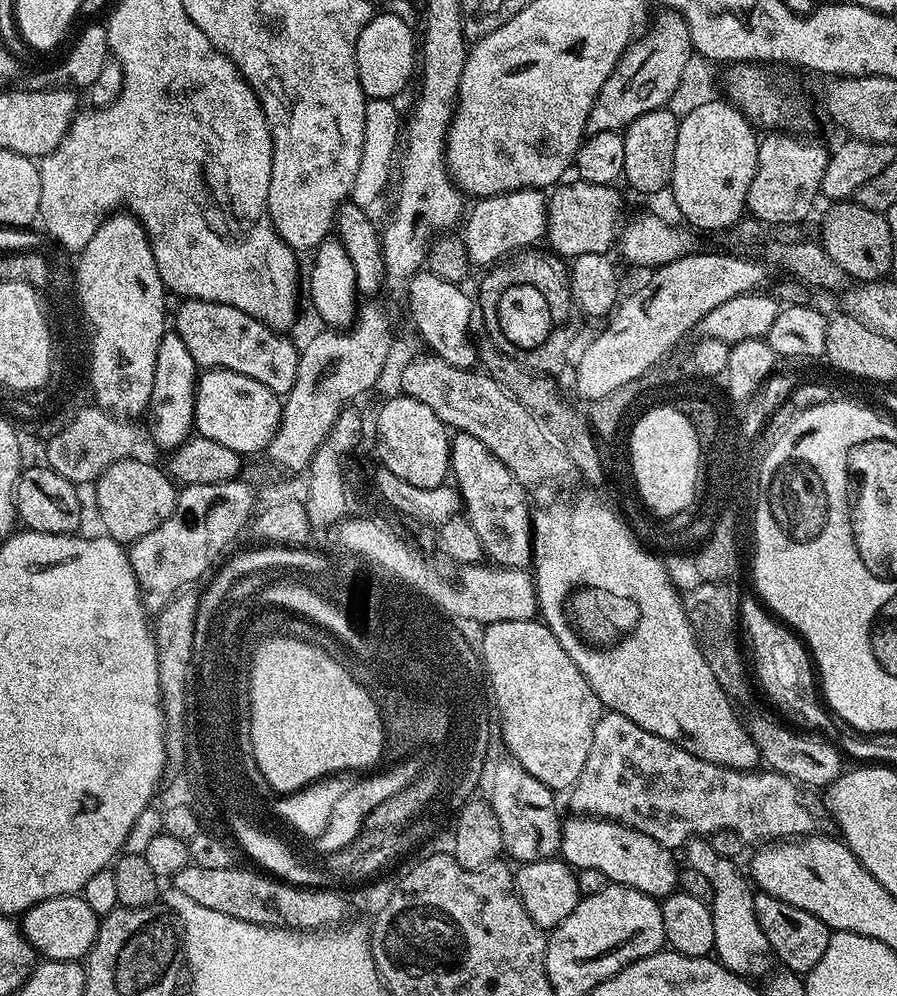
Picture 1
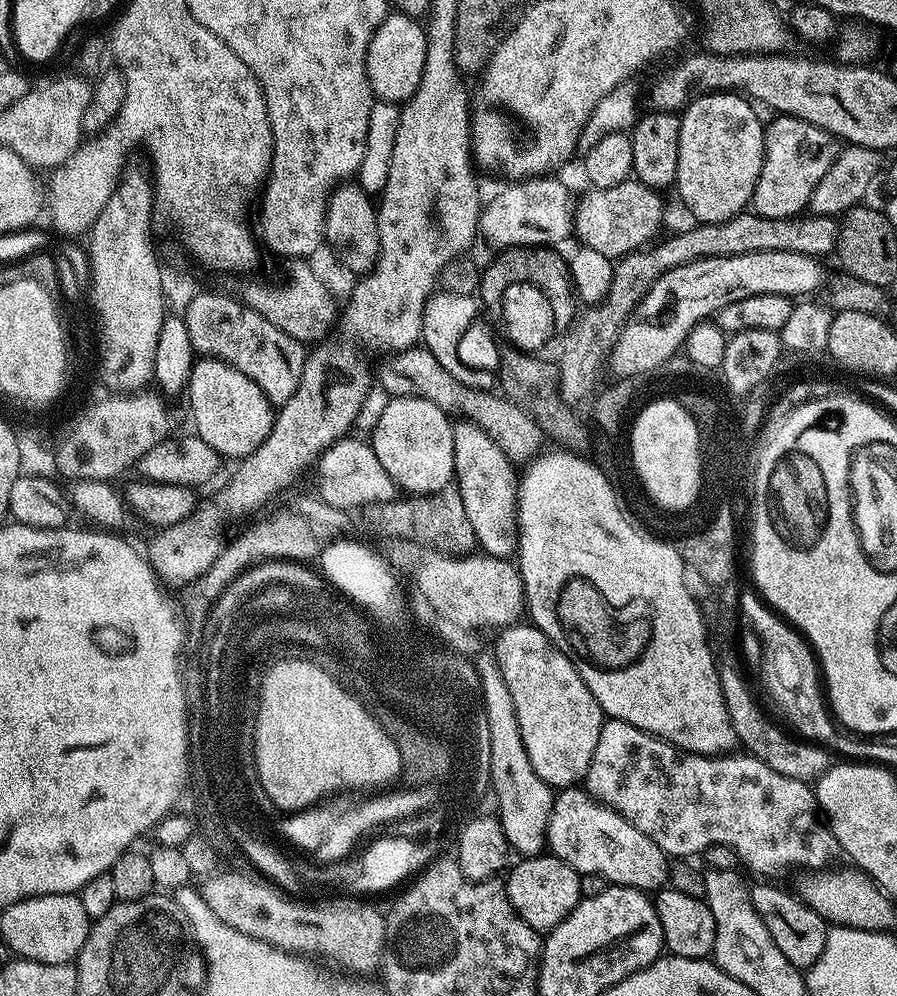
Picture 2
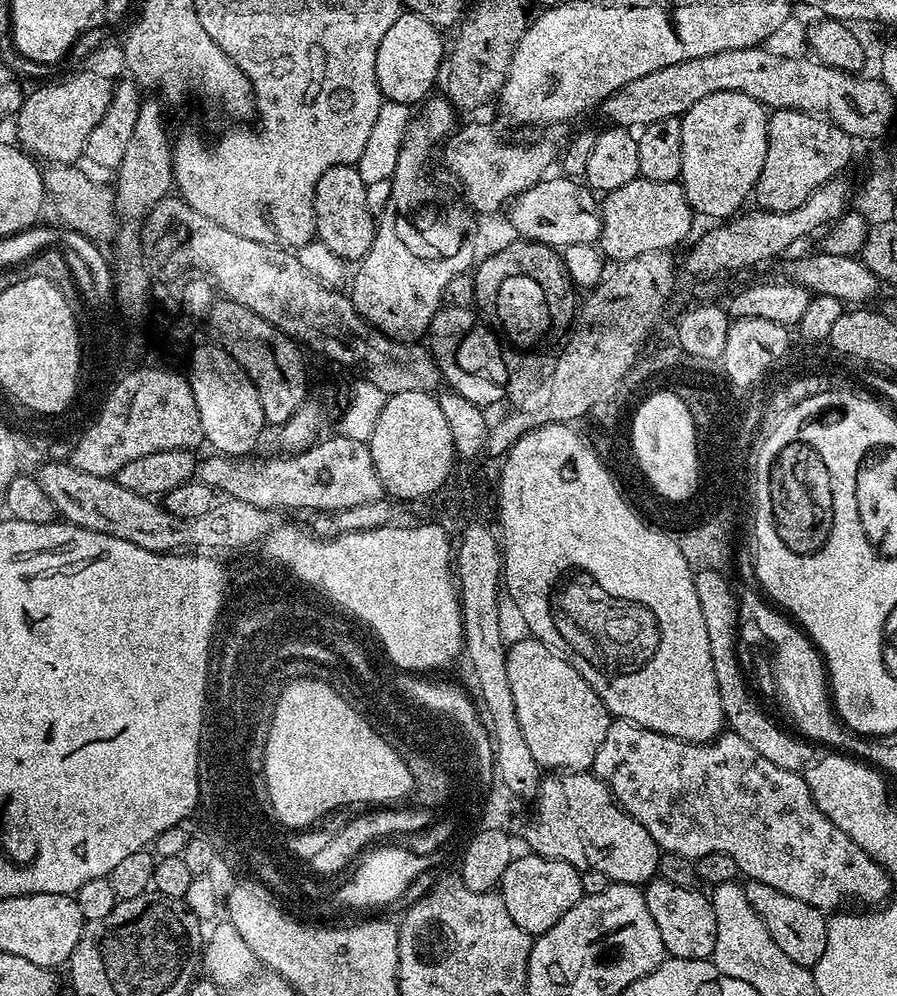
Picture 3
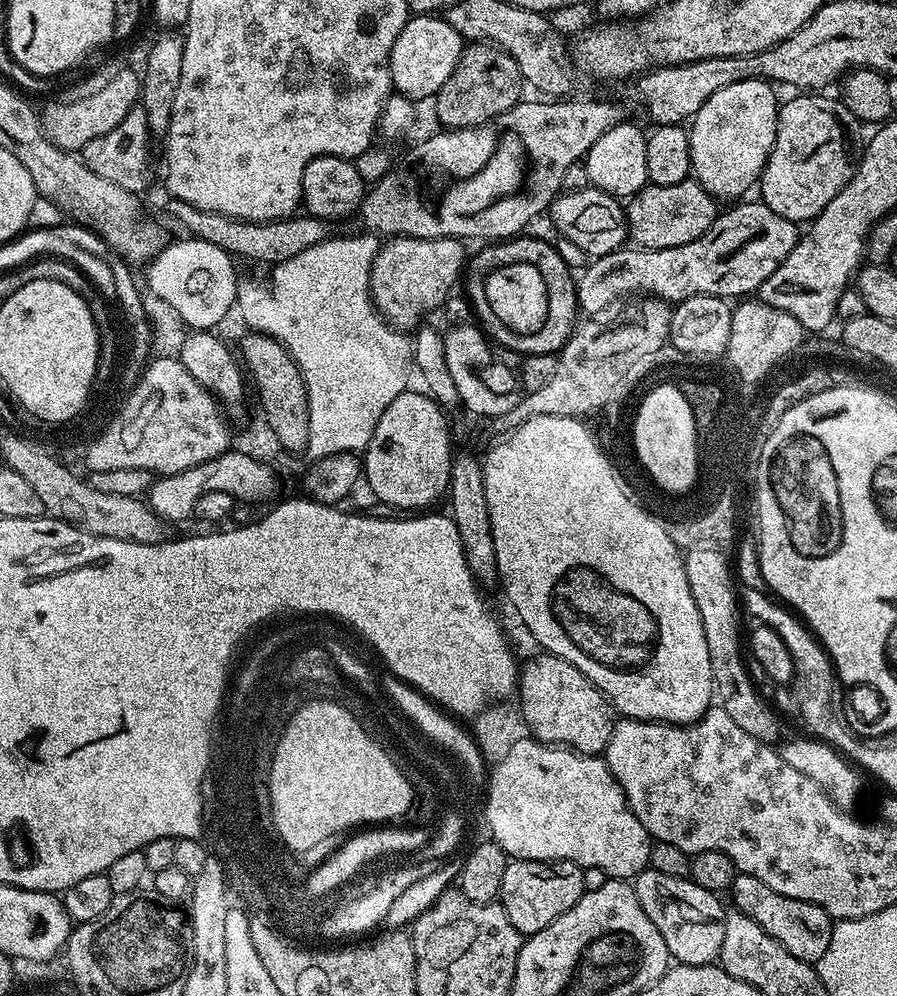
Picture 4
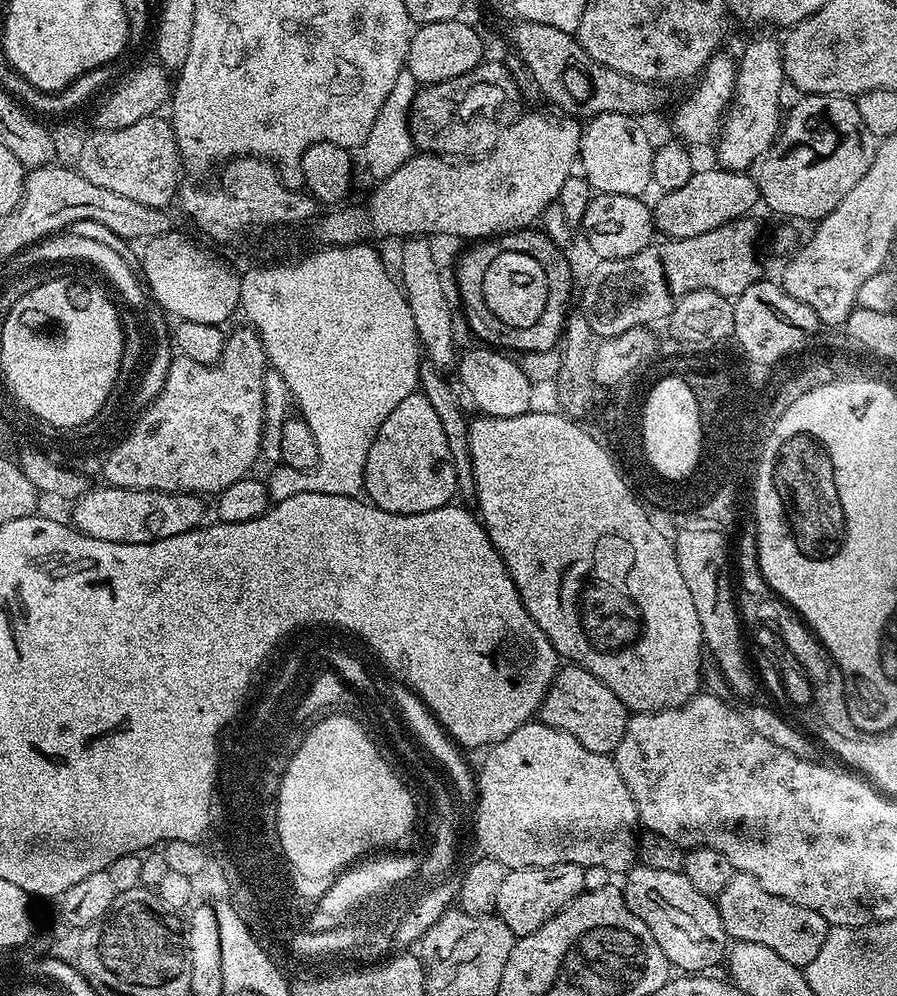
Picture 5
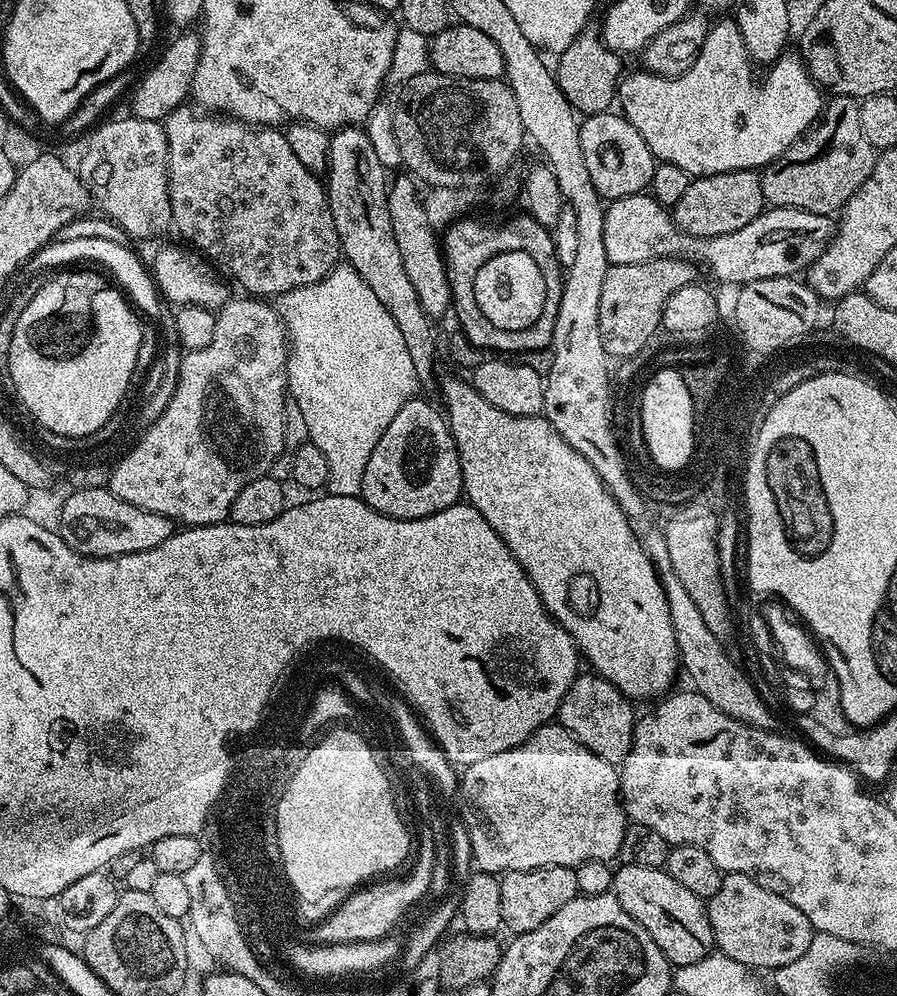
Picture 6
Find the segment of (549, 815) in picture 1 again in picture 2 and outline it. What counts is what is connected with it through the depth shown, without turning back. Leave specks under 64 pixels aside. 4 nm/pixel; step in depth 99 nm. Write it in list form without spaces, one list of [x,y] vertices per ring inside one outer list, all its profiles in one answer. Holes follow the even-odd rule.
[[[477,651],[475,665],[490,730],[490,786],[498,796],[498,819],[513,851],[518,850],[518,854],[525,857],[539,855],[546,846],[549,814],[555,800],[553,789],[538,777],[526,754],[518,714],[514,710],[514,698],[510,698],[510,686],[506,686],[506,678],[502,678],[495,655],[491,651]]]

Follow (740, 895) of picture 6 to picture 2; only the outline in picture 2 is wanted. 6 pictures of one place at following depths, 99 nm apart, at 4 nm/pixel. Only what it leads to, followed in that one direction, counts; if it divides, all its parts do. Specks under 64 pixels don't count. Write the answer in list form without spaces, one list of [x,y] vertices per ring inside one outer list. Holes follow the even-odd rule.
[[[756,882],[751,885],[750,891],[754,910],[758,910],[758,918],[766,922],[766,930],[770,930],[770,938],[774,938],[774,946],[786,954],[792,965],[801,970],[807,970],[818,962],[822,950],[826,946],[829,923],[810,907],[803,899],[800,900],[792,892],[779,888],[776,882]]]

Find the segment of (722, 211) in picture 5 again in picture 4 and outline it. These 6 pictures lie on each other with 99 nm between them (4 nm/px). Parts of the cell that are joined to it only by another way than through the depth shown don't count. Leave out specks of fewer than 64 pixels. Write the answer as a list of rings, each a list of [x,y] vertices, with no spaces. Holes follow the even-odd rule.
[[[694,178],[674,182],[674,186],[649,183],[626,204],[626,219],[631,239],[642,248],[669,248],[682,245],[711,230],[718,215],[717,197]]]

